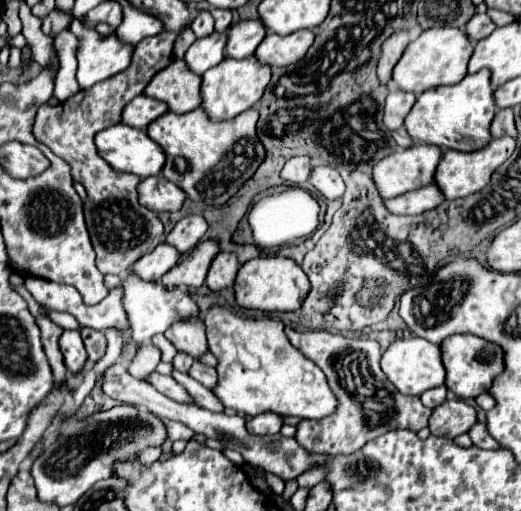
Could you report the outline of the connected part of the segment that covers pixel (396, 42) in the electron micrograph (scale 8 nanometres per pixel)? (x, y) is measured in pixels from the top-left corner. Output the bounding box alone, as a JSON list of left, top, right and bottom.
[377,30,409,84]

